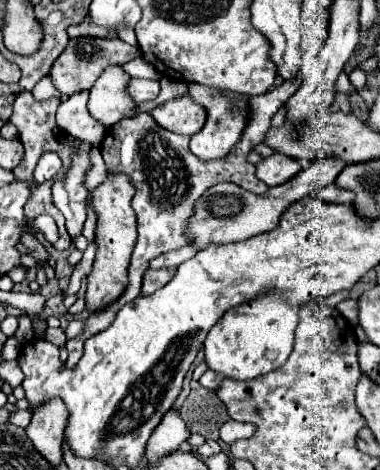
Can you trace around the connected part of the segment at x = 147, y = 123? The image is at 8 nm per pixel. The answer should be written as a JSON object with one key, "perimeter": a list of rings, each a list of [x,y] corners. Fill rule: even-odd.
{"perimeter":[[[303,74],[299,78],[299,82],[283,82],[279,88],[269,90],[267,94],[261,96],[249,96],[249,106],[251,106],[251,120],[247,124],[247,130],[243,134],[243,138],[235,144],[235,148],[229,152],[227,158],[221,160],[211,160],[211,162],[203,162],[199,160],[191,150],[189,150],[189,136],[179,136],[179,134],[169,134],[169,130],[163,130],[161,126],[155,126],[153,118],[147,112],[137,114],[135,118],[127,118],[127,122],[119,122],[119,126],[113,126],[107,136],[103,138],[101,144],[101,154],[103,160],[107,164],[109,170],[123,170],[125,174],[131,176],[131,184],[135,186],[137,194],[133,196],[131,208],[137,214],[137,244],[135,250],[131,254],[131,262],[129,262],[129,284],[125,288],[125,292],[111,304],[105,306],[97,312],[93,312],[87,320],[85,320],[85,328],[81,334],[77,334],[75,338],[71,338],[65,346],[69,352],[67,358],[67,368],[71,370],[79,358],[83,356],[83,344],[87,338],[91,338],[93,334],[105,330],[117,310],[131,302],[133,298],[139,296],[141,292],[141,280],[145,270],[149,268],[149,262],[169,250],[177,250],[187,246],[191,240],[187,238],[187,222],[193,214],[193,204],[197,202],[197,198],[211,186],[219,184],[219,182],[233,182],[239,184],[241,188],[253,192],[253,194],[263,194],[267,190],[267,186],[257,180],[255,176],[255,166],[247,162],[247,154],[265,140],[265,134],[269,130],[269,122],[273,118],[273,114],[287,102],[287,98],[291,94],[295,94],[295,90],[299,88],[303,80]],[[115,154],[119,154],[119,164],[115,166]]]}

